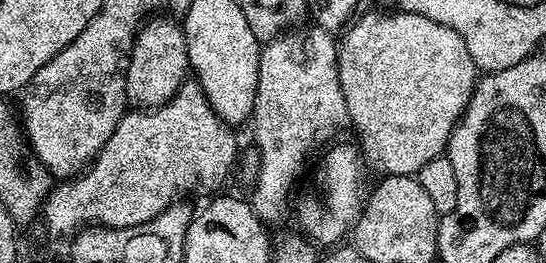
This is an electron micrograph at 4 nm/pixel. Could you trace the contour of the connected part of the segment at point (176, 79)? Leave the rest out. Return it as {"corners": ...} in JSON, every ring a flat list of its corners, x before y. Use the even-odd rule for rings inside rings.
{"corners":[[171,16,148,18,139,27,139,35,136,36,131,49,125,80,130,105,135,108,164,106,179,91,184,82,188,81,190,69,182,25]]}

